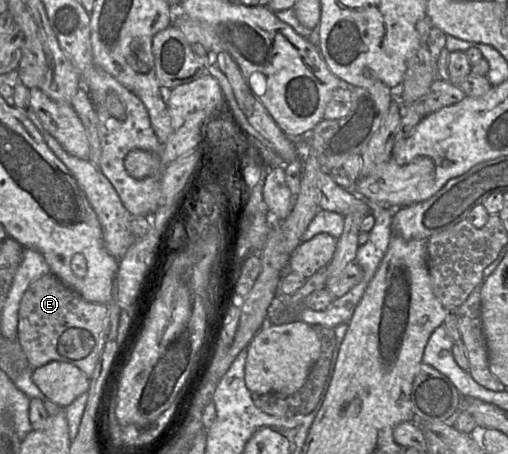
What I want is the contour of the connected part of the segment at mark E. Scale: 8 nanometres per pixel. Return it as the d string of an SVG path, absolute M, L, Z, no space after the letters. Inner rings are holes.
M49 272L32 282L21 299L16 340L27 357L30 369L52 361L65 362L78 367L91 378L104 348L107 327L108 304L86 301Z

